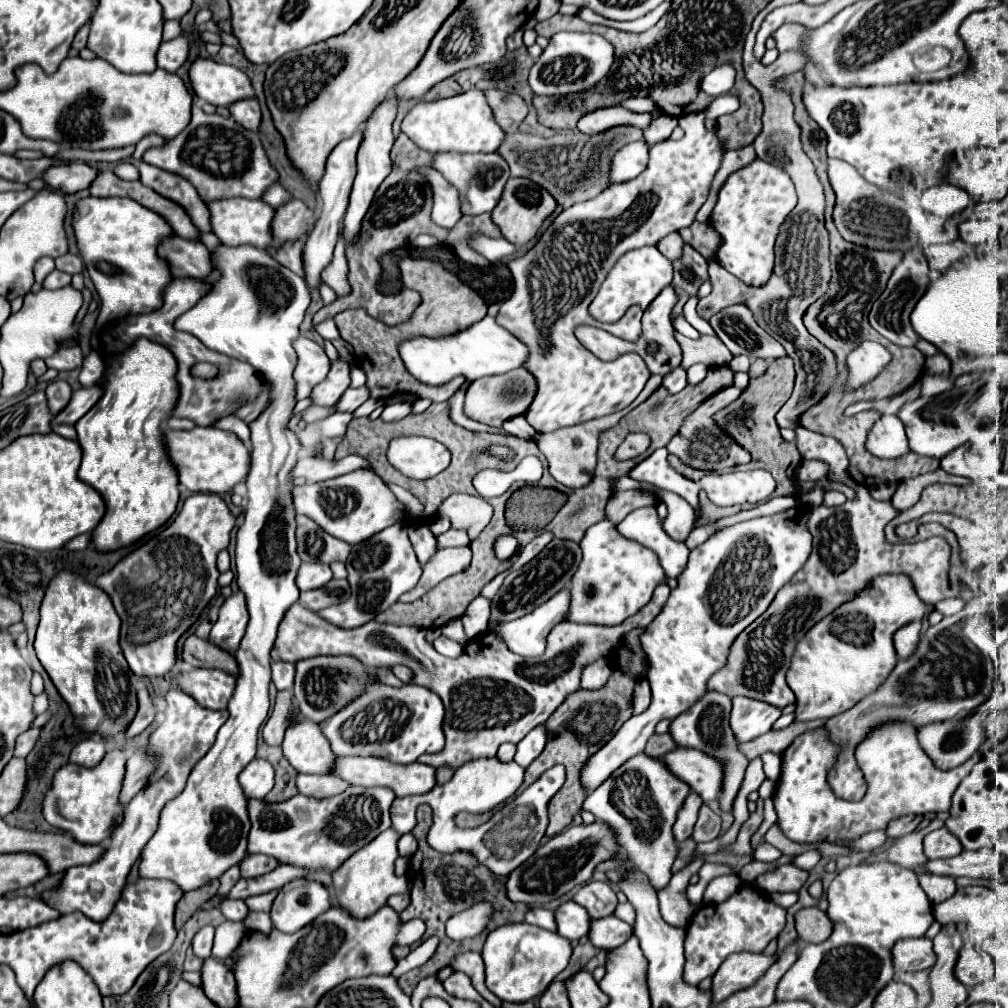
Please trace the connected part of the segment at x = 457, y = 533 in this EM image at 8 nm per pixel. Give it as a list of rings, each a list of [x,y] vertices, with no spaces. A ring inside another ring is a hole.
[[[448,530],[448,532],[440,534],[436,540],[438,540],[438,548],[468,546],[470,544],[470,538],[468,538],[468,534],[464,534],[464,530]]]

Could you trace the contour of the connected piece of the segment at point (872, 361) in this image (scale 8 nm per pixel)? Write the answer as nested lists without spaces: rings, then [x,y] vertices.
[[[862,342],[846,356],[846,390],[858,390],[860,386],[866,386],[872,382],[892,360],[892,354],[878,342]]]

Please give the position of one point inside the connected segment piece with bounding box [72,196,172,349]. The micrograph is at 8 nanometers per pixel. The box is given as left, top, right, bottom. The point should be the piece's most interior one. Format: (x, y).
(116, 238)

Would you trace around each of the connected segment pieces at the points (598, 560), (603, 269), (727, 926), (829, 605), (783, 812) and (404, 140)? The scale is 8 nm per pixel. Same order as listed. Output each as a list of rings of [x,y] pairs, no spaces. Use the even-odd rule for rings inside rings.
[[[610,520],[590,526],[580,546],[584,560],[570,580],[570,608],[566,614],[568,622],[604,626],[620,624],[624,618],[636,614],[652,598],[656,582],[666,580],[664,568],[660,566],[656,554],[642,546],[640,562],[640,550],[634,550],[634,544],[630,544],[630,540],[624,538]]]
[[[704,112],[684,114],[682,118],[678,118],[678,126],[684,130],[684,138],[678,142],[664,140],[664,142],[654,144],[650,148],[648,166],[640,176],[636,176],[634,180],[610,186],[604,192],[600,192],[596,198],[578,202],[562,210],[550,222],[550,226],[544,230],[538,242],[524,256],[514,258],[506,264],[514,280],[514,290],[510,298],[500,304],[496,322],[500,322],[504,330],[508,330],[512,336],[516,336],[520,342],[528,346],[528,358],[522,368],[526,368],[536,378],[536,396],[526,412],[526,420],[536,432],[552,432],[562,426],[574,426],[574,424],[622,410],[642,392],[646,380],[650,378],[650,370],[638,354],[628,352],[628,354],[618,356],[616,360],[604,362],[596,358],[594,354],[590,354],[582,344],[576,344],[574,328],[580,324],[590,324],[598,328],[608,328],[610,334],[616,334],[618,338],[624,338],[628,342],[638,340],[642,332],[640,330],[642,310],[638,306],[628,308],[626,314],[616,324],[602,324],[594,320],[588,314],[588,306],[594,300],[596,290],[604,282],[608,270],[616,264],[616,260],[622,254],[626,254],[628,250],[644,248],[644,246],[656,246],[670,232],[678,232],[690,226],[696,218],[696,212],[706,202],[714,174],[718,172],[722,156],[724,156],[722,144],[718,142],[718,136],[714,132],[706,130]],[[600,220],[610,220],[612,224],[590,224],[590,222],[600,222]],[[588,272],[594,274],[594,280],[578,280],[582,276],[588,278],[590,276]]]
[[[742,884],[728,900],[720,904],[704,904],[694,912],[686,928],[684,938],[684,982],[698,986],[704,978],[710,978],[718,966],[734,952],[762,952],[770,940],[774,940],[786,924],[786,910],[774,904],[754,884]]]
[[[858,486],[856,492],[856,500],[848,500],[838,508],[828,508],[824,504],[810,508],[808,530],[814,536],[810,558],[806,560],[804,568],[800,568],[776,594],[768,610],[736,638],[728,666],[710,678],[710,690],[720,690],[730,698],[746,696],[762,700],[776,708],[794,704],[796,696],[788,688],[784,674],[790,666],[796,644],[814,626],[814,622],[856,596],[872,578],[880,574],[908,574],[914,582],[916,594],[928,604],[958,596],[958,588],[952,586],[948,578],[948,542],[944,538],[932,538],[922,544],[890,544],[884,536],[884,526],[898,516],[898,510],[890,502],[874,500],[864,486]]]
[[[892,722],[888,726],[876,728],[868,736],[868,740],[864,740],[856,748],[856,762],[860,762],[864,778],[868,780],[868,792],[858,802],[846,802],[842,798],[836,798],[826,782],[826,772],[832,766],[834,758],[836,758],[836,746],[826,740],[826,732],[820,728],[798,736],[788,746],[788,750],[782,754],[782,786],[774,798],[774,808],[778,814],[780,828],[794,842],[802,842],[802,844],[812,842],[814,844],[814,842],[854,840],[866,832],[884,830],[890,820],[906,816],[906,814],[928,814],[928,812],[950,810],[952,794],[956,792],[962,778],[966,778],[970,774],[974,762],[978,762],[978,756],[974,756],[972,760],[966,760],[964,764],[960,764],[952,770],[938,770],[938,768],[934,768],[932,760],[922,750],[922,746],[918,744],[918,730],[912,730],[912,726],[900,726],[900,722]]]
[[[400,134],[396,138],[394,146],[392,146],[390,158],[392,158],[392,172],[384,178],[384,182],[378,186],[378,190],[374,194],[374,200],[372,200],[372,204],[370,204],[370,208],[368,208],[368,212],[362,220],[360,238],[356,242],[348,244],[348,250],[346,250],[346,260],[348,260],[348,268],[350,268],[348,270],[348,282],[350,282],[352,292],[346,294],[346,296],[338,296],[332,304],[320,308],[314,314],[314,324],[322,322],[326,318],[334,318],[338,312],[344,312],[348,308],[364,308],[372,318],[376,318],[376,320],[380,320],[388,326],[396,326],[400,322],[406,322],[412,316],[412,310],[416,310],[416,306],[420,304],[420,294],[410,290],[410,288],[402,288],[402,292],[398,292],[398,294],[380,294],[376,290],[376,284],[378,284],[380,274],[382,274],[378,260],[380,260],[382,254],[386,254],[386,252],[390,252],[398,246],[404,246],[406,242],[414,240],[414,236],[418,236],[422,232],[436,236],[442,244],[456,246],[456,254],[466,264],[472,264],[472,266],[478,266],[478,268],[486,268],[488,260],[484,260],[480,254],[476,254],[474,250],[470,250],[466,246],[466,236],[472,234],[472,232],[484,232],[492,238],[502,236],[500,230],[496,230],[496,226],[491,220],[491,213],[462,216],[457,223],[457,228],[450,228],[450,230],[436,226],[430,220],[432,192],[428,190],[428,184],[424,182],[424,178],[420,178],[414,170],[418,166],[430,166],[432,154],[426,152],[426,150],[420,150],[406,134]]]

